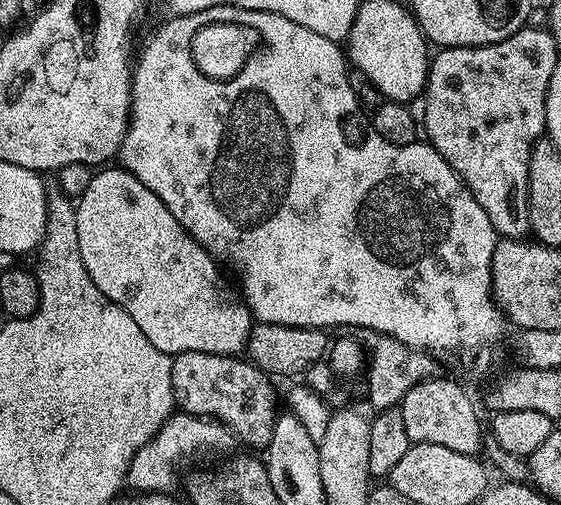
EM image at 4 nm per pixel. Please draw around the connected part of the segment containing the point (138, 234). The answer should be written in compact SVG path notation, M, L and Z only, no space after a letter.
M121 167L110 168L103 168L99 170L102 172L95 172L91 176L89 185L80 194L76 203L79 253L88 270L88 276L94 281L94 285L111 303L126 309L126 313L130 313L130 317L134 317L134 325L138 325L138 329L142 329L142 333L146 333L150 345L166 352L170 357L175 357L182 351L213 351L219 355L236 355L243 352L248 341L248 334L254 326L254 316L249 311L248 304L244 302L243 298L237 292L235 295L224 284L224 279L220 276L219 269L216 268L218 266L217 260L208 254L208 250L194 236L184 230L183 225L174 217L174 213L170 213L170 209L166 209L163 201L148 189L138 177L131 175L129 171Z

